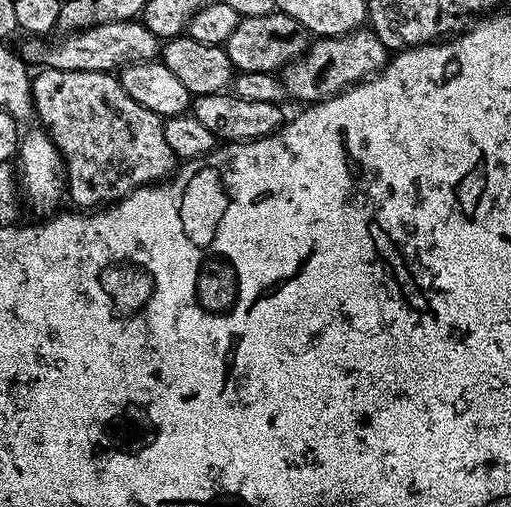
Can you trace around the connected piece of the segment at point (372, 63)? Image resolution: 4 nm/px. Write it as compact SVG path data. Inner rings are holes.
M360 27L354 33L340 37L320 37L312 40L306 51L281 70L281 80L290 100L314 103L328 101L353 85L374 77L387 66L389 51L370 27Z

